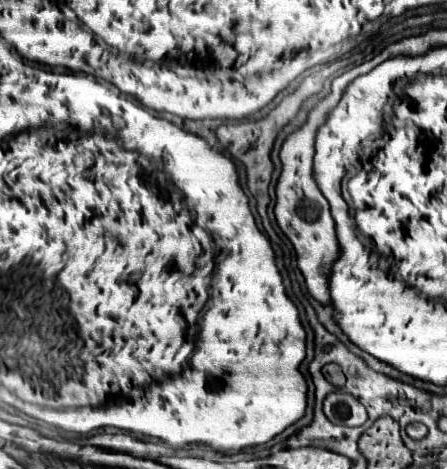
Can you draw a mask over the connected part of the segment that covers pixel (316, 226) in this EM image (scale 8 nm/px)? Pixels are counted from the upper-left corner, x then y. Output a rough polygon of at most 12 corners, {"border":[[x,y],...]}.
{"border":[[354,78],[280,150],[274,214],[294,244],[308,292],[332,308],[328,278],[338,238],[314,180],[314,132]]}

